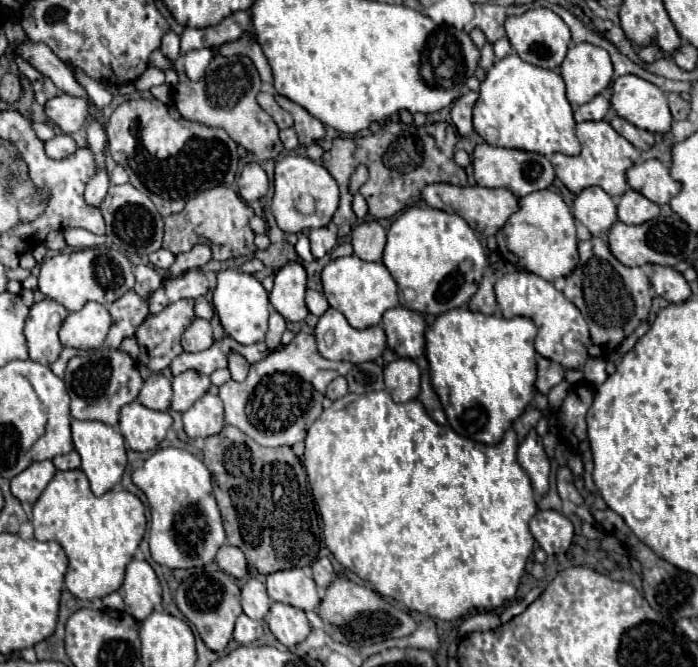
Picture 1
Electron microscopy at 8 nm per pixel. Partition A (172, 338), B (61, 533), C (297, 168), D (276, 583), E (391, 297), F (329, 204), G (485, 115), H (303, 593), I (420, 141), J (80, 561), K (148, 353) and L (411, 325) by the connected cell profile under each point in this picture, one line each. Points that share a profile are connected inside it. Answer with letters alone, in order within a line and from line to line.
A K
B J
C F
D H
E
G
I
L

